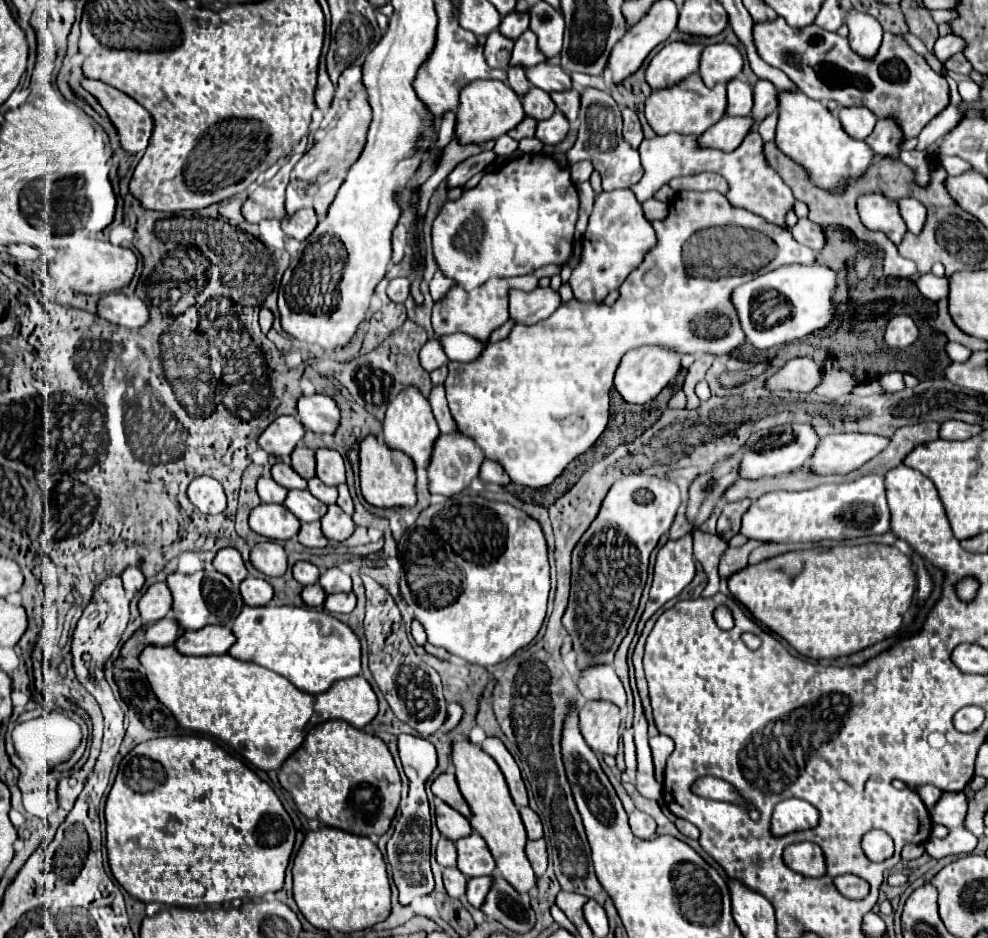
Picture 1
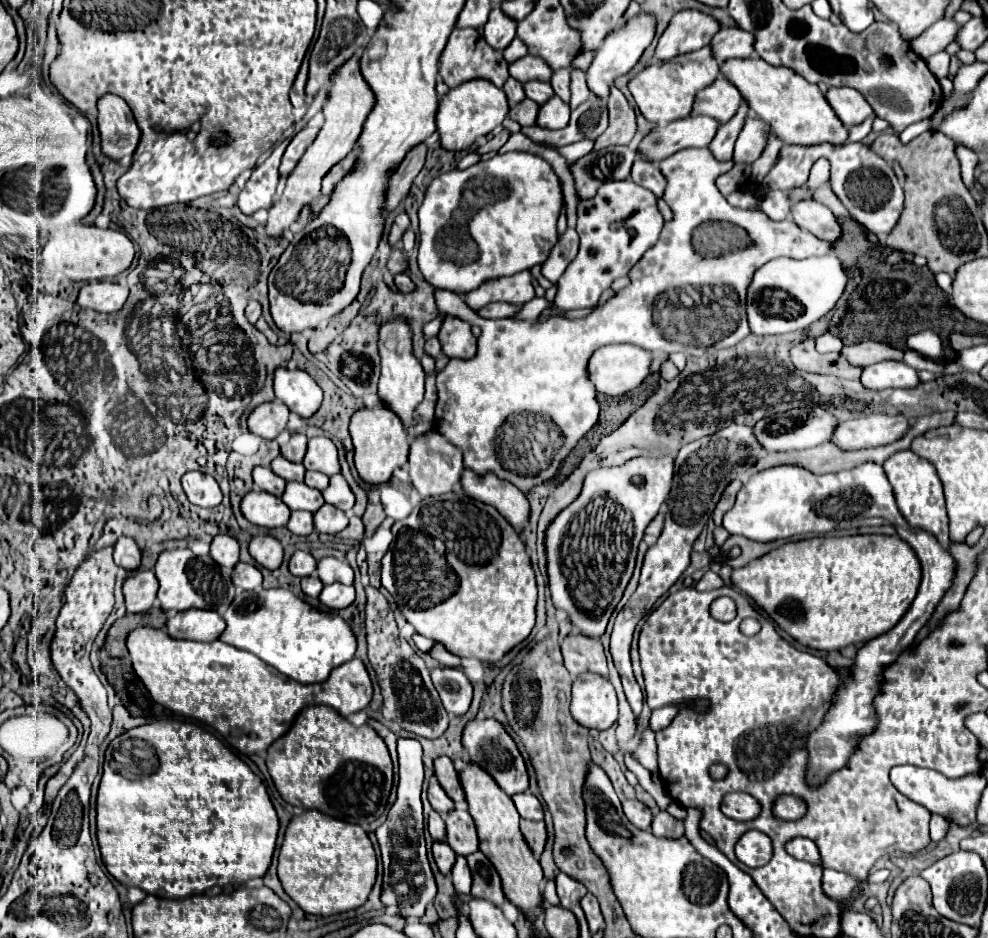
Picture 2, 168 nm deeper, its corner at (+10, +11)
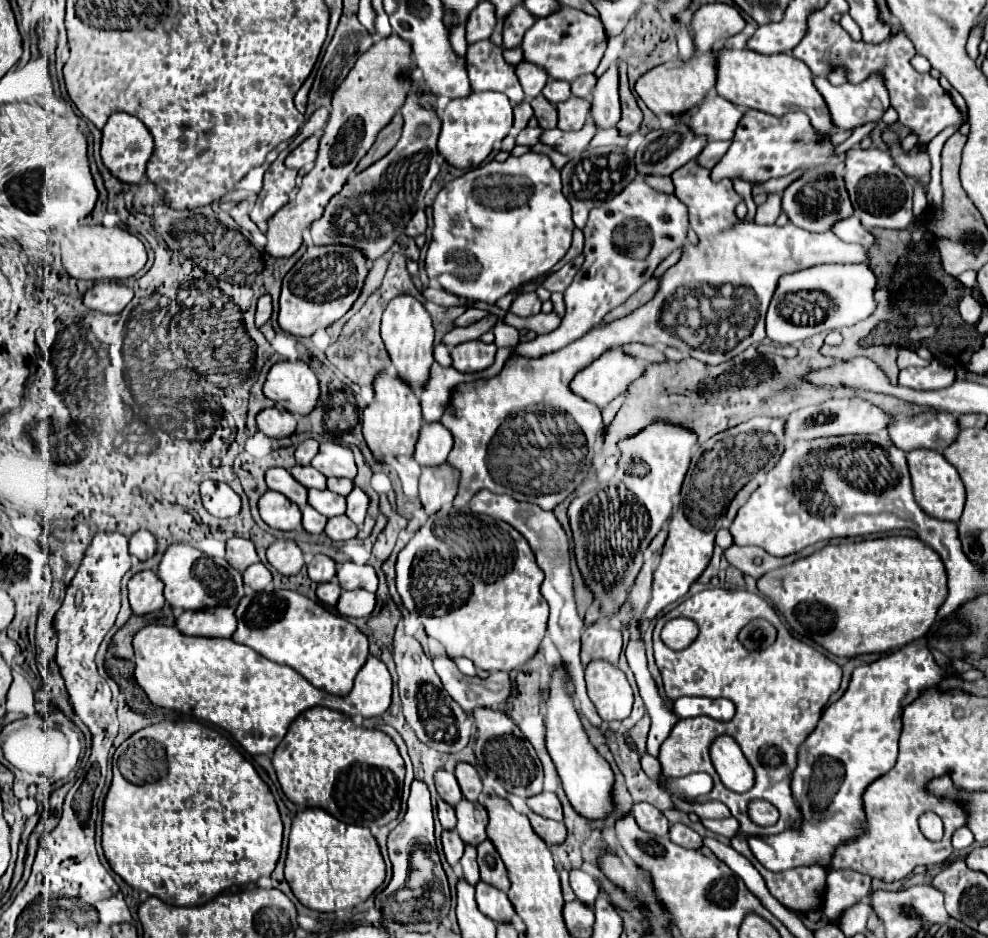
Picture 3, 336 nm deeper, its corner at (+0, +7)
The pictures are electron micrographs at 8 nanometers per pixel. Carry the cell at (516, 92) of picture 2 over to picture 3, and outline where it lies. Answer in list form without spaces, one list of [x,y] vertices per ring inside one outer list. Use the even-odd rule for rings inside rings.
[[[524,100],[524,102],[520,102],[520,104],[514,106],[514,128],[516,130],[526,128],[526,124],[528,124],[530,118],[532,118],[532,106],[530,106],[528,100]]]

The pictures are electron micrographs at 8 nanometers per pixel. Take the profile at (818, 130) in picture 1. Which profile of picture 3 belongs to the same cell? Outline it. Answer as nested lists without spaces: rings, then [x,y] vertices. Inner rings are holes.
[[[720,50],[716,92],[734,104],[768,112],[772,116],[784,116],[800,110],[810,118],[810,124],[818,134],[830,134],[834,130],[830,110],[814,86],[810,68],[802,64],[802,60],[794,60],[790,54],[764,56],[750,50]]]

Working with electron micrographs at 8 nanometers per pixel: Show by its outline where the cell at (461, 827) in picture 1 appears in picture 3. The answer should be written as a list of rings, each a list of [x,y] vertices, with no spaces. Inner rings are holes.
[[[438,770],[434,778],[436,778],[436,790],[438,790],[440,798],[444,802],[448,802],[450,806],[456,806],[462,800],[462,792],[460,792],[460,786],[458,786],[454,774],[446,772],[446,770]]]

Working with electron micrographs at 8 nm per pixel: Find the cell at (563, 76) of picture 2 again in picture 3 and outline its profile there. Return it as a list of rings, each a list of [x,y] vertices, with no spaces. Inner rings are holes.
[[[594,74],[580,76],[578,80],[572,82],[572,94],[578,96],[578,98],[590,98],[594,86],[596,86],[596,78],[594,78]]]

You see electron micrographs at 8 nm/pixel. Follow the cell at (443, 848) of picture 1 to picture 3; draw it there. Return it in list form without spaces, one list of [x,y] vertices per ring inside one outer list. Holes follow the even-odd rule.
[[[438,800],[438,818],[444,830],[454,830],[456,828],[456,814],[454,808],[450,804],[446,804],[444,800]]]

